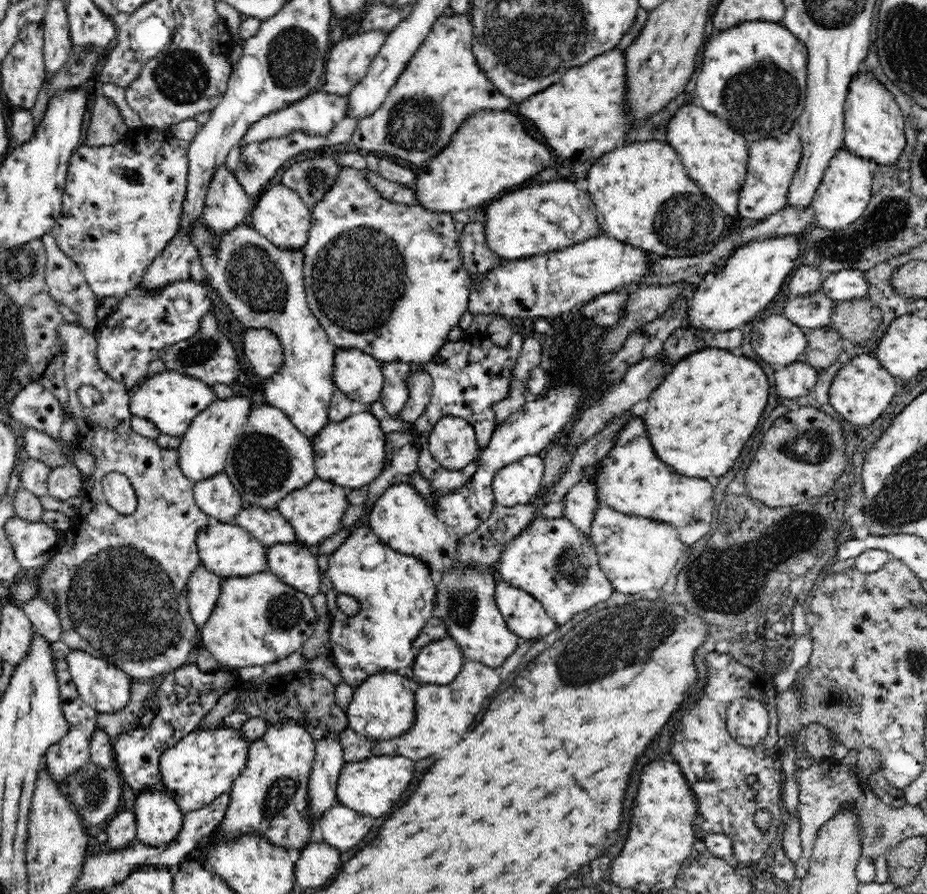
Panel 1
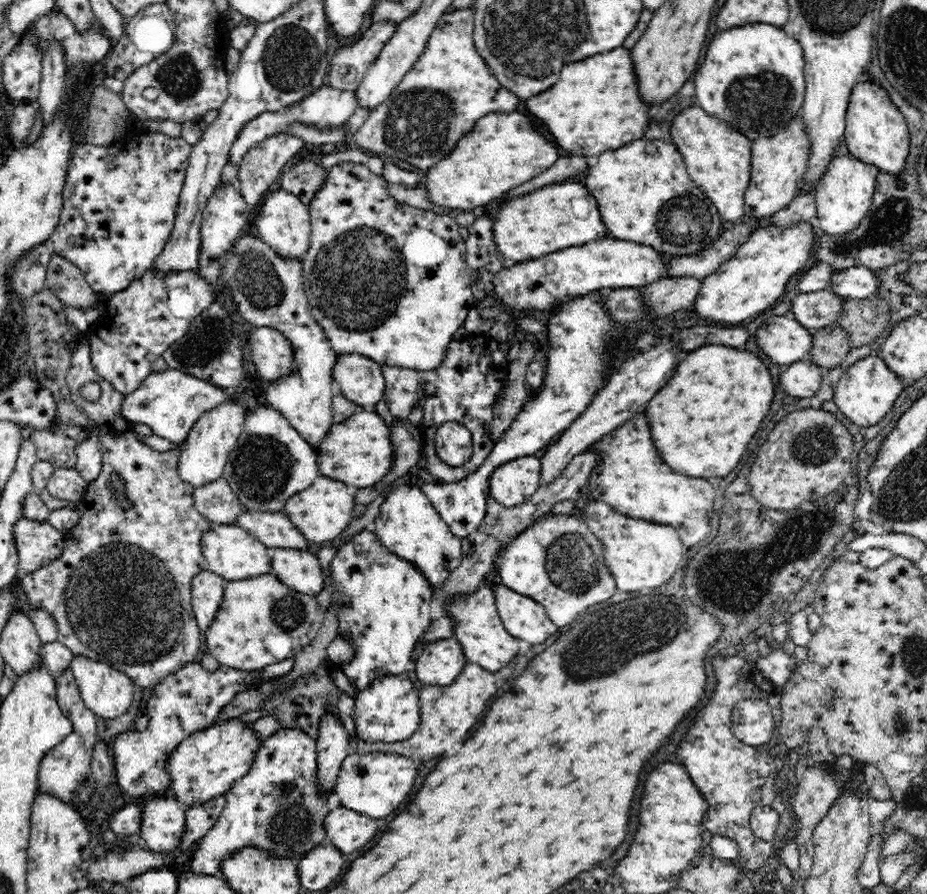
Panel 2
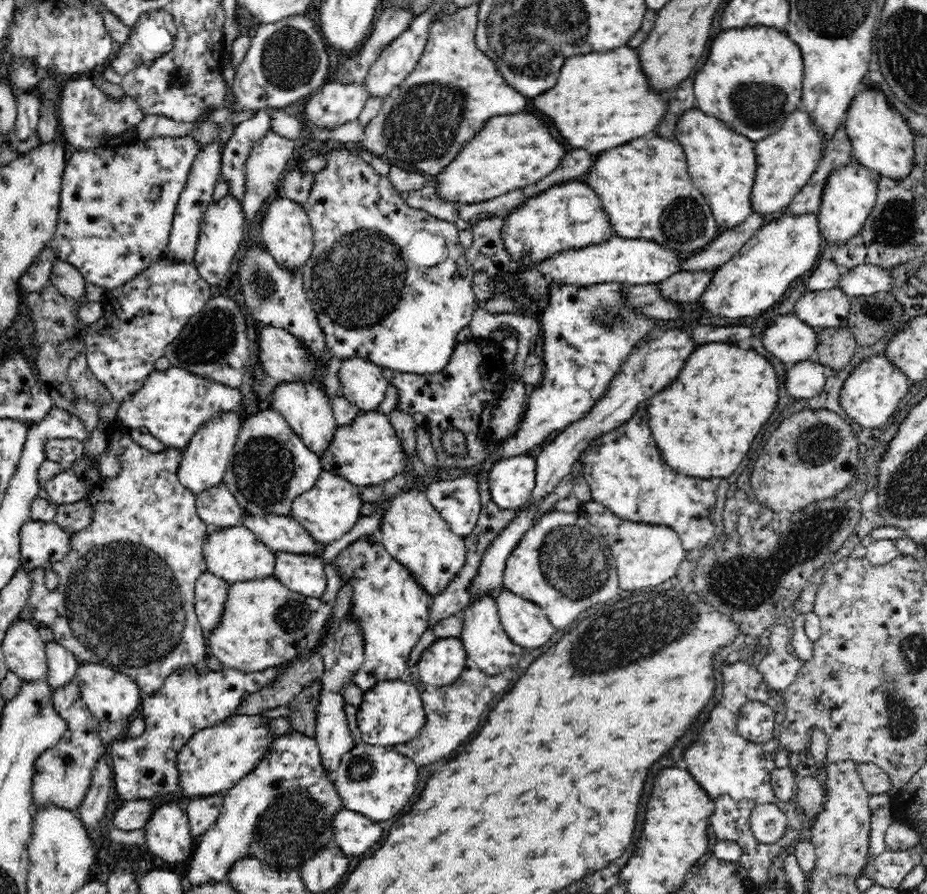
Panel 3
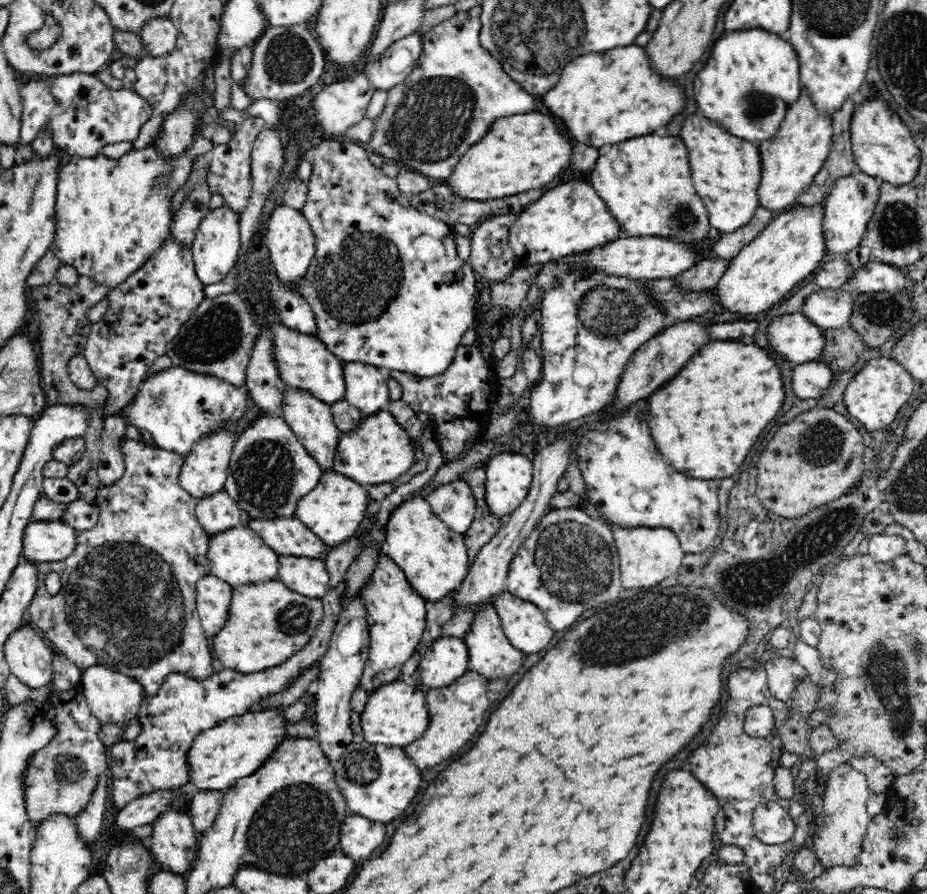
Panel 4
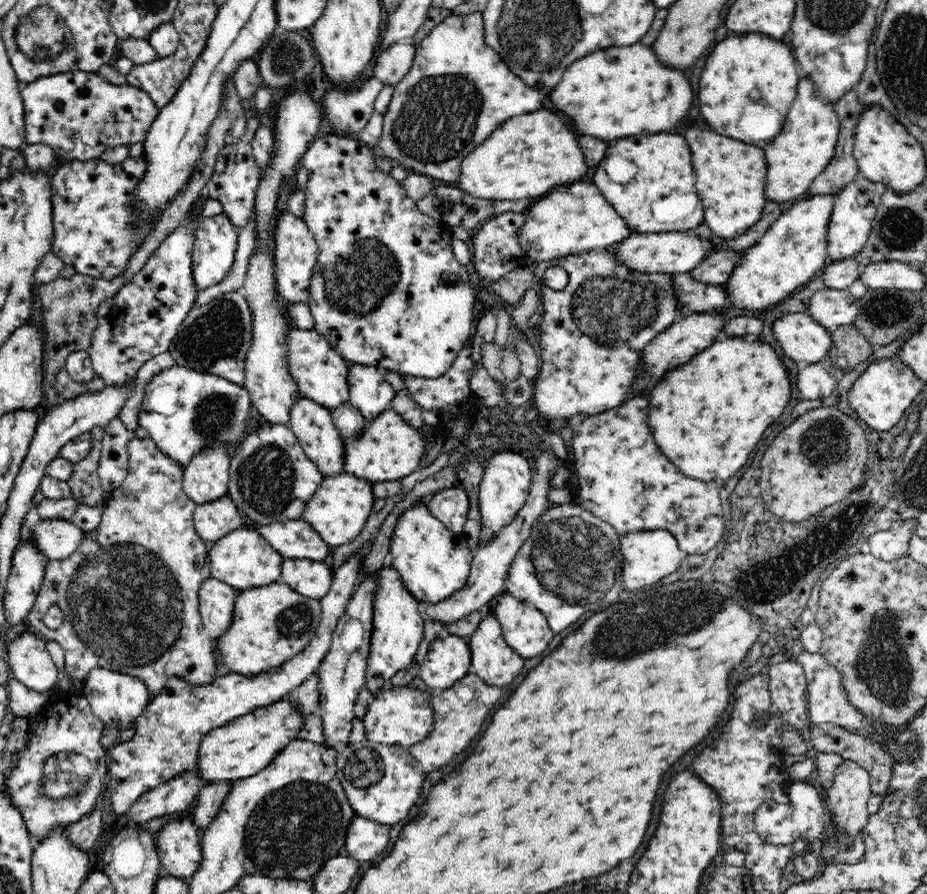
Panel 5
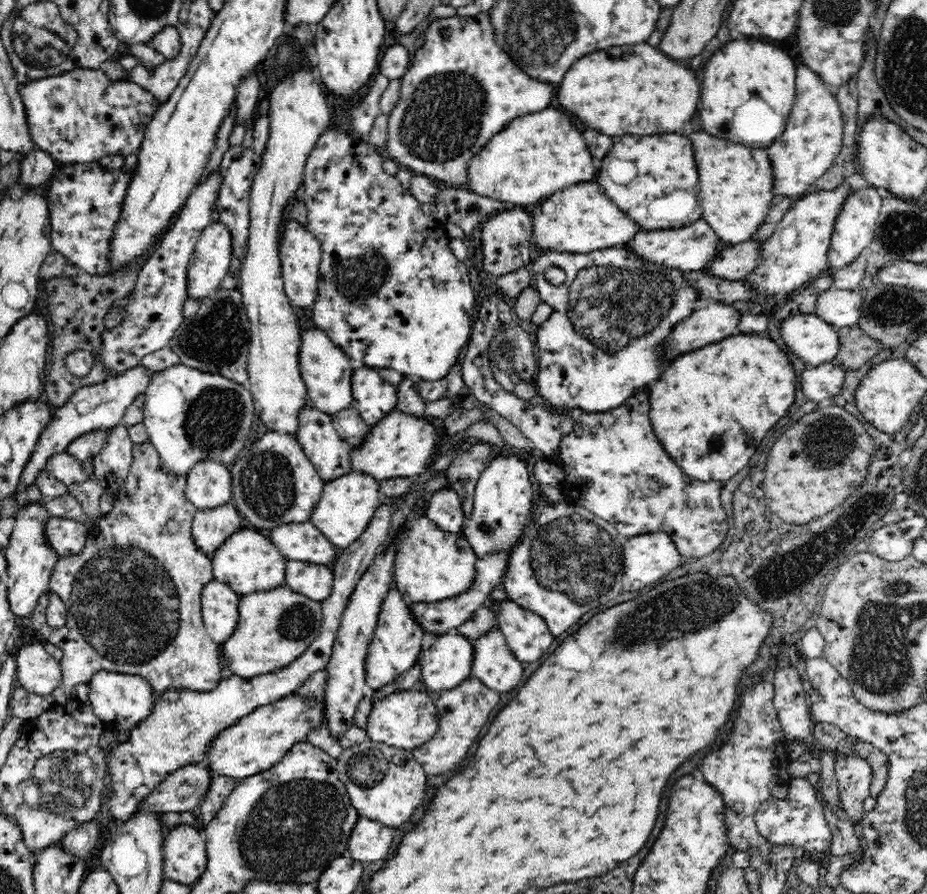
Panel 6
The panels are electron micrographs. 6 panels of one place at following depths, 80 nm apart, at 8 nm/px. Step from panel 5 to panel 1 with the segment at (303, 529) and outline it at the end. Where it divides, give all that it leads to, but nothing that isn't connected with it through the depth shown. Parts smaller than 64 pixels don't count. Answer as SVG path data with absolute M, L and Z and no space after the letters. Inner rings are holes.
M244 506L235 516L234 524L247 530L266 547L297 542L294 527L278 509Z

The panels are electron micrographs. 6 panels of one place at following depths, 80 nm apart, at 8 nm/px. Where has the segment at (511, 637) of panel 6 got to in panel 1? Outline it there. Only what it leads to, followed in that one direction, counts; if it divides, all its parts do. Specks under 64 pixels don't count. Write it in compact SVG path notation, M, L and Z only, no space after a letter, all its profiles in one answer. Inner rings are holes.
M498 582L495 599L507 627L526 641L542 640L558 627L539 600L512 584Z

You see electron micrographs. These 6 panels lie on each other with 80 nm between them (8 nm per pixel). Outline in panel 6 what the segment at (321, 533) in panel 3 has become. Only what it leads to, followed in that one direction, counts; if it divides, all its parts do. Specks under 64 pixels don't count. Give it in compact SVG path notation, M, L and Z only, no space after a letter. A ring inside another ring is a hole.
M351 470L323 484L319 500L310 512L310 522L338 548L348 548L356 542L369 525L375 510L380 505L379 481L370 475L358 474Z

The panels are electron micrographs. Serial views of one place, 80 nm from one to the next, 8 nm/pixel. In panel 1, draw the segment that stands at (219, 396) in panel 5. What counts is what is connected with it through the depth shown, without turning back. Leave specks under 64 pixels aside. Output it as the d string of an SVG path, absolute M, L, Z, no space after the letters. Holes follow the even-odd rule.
M166 369L161 373L148 376L139 384L138 388L134 388L130 392L129 411L131 415L153 422L161 434L181 438L194 417L208 408L208 405L212 404L215 399L212 387L190 375Z

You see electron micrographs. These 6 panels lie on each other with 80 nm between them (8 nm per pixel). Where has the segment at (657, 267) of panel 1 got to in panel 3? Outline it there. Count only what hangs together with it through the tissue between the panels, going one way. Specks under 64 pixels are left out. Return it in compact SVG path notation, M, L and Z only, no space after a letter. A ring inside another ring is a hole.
M754 211L742 224L733 229L726 229L715 238L704 249L691 255L686 255L682 262L682 271L714 271L723 264L726 264L738 250L740 250L748 240L760 228L765 225L765 216L760 216Z

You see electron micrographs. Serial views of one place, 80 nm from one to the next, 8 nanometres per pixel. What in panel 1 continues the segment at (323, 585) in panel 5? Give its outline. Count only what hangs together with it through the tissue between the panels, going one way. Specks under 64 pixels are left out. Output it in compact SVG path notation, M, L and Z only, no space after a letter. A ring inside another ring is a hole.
M301 543L274 544L266 550L267 568L282 582L308 596L320 594L320 569L314 548Z

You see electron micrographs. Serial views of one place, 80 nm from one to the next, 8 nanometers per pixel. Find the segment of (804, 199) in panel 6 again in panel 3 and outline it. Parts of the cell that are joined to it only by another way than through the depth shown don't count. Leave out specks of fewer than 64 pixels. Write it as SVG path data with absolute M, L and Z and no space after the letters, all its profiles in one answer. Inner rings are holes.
M817 213L802 216L777 215L769 224L763 225L733 255L733 257L715 270L703 296L698 300L699 315L705 320L711 315L725 316L727 319L760 316L783 299L786 290L802 274L810 272L820 258L824 247Z

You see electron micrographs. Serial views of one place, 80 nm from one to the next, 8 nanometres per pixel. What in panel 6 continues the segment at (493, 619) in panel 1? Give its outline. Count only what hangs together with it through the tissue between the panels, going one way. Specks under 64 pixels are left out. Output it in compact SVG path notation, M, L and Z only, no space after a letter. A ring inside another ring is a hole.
M499 627L472 641L474 661L471 676L496 692L508 692L522 682L522 662L517 660Z

